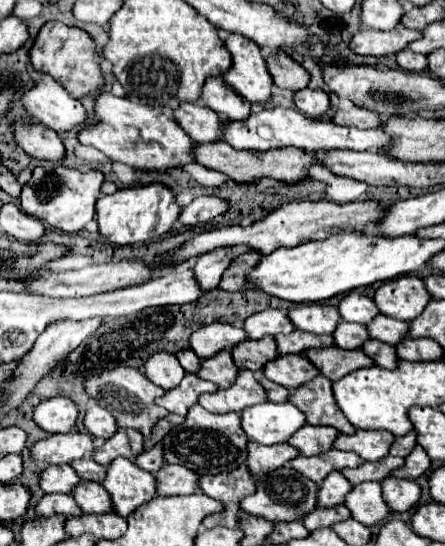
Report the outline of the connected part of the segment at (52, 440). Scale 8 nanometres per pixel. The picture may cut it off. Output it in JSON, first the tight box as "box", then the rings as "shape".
{"box":[31,432,93,464],"shape":[[[85,432],[49,434],[31,446],[31,460],[45,464],[65,464],[83,456],[91,456],[93,438]]]}

